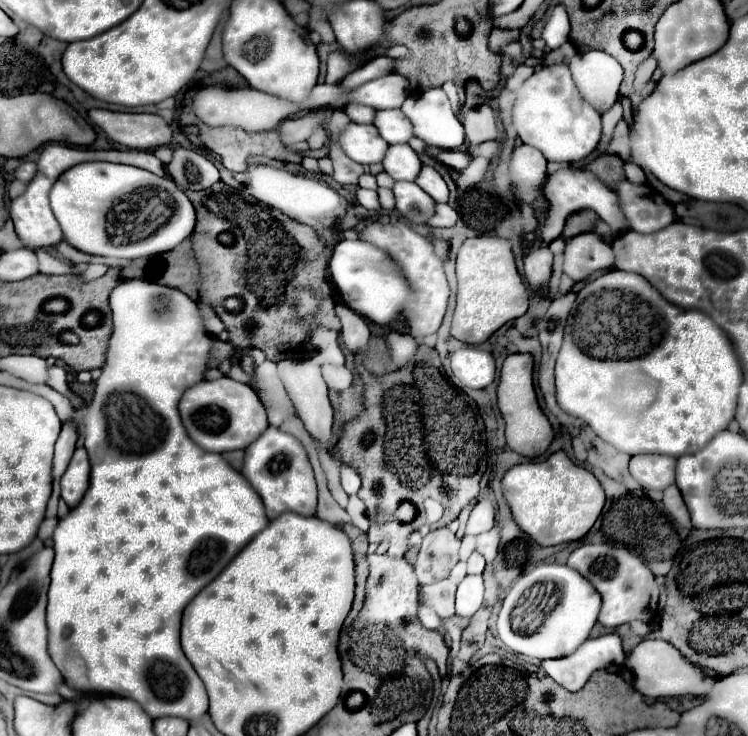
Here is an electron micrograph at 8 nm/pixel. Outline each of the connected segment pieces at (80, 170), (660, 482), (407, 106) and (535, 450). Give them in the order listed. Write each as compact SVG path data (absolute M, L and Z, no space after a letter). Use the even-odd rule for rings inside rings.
M81 163L65 171L53 185L51 209L61 225L63 239L75 249L89 255L105 257L149 257L175 249L183 239L187 239L195 227L195 211L187 195L177 189L171 177L157 177L145 169L117 163Z
M635 455L631 457L629 471L635 481L645 489L663 491L675 481L675 457L669 455Z
M427 89L407 97L401 111L413 123L413 135L427 145L457 149L465 141L465 129L451 111L443 89Z
M527 353L509 355L501 367L499 387L497 387L497 407L505 421L505 439L507 447L523 457L539 457L547 451L553 441L553 429L537 405L535 389L533 389L533 357Z

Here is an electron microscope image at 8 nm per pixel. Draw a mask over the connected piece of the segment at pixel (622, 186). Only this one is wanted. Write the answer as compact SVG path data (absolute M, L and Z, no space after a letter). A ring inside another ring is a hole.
M623 179L617 183L615 191L621 199L621 213L629 219L631 231L653 233L675 221L673 207L649 183L637 185Z

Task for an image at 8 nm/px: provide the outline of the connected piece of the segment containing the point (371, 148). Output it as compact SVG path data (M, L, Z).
M349 123L349 127L341 131L337 141L341 143L341 149L345 151L345 155L349 155L349 159L363 165L381 163L389 147L373 125L357 125L357 123Z

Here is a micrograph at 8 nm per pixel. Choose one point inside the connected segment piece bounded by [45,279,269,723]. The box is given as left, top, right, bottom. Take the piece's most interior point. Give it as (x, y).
(161, 518)

